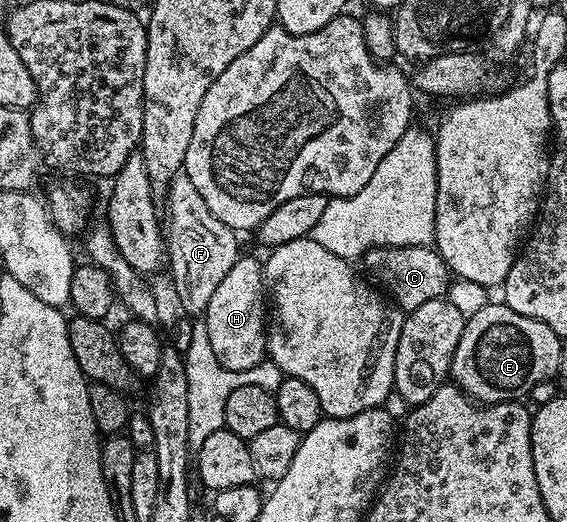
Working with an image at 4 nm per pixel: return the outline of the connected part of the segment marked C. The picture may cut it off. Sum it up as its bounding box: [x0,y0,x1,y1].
[362,244,450,314]

